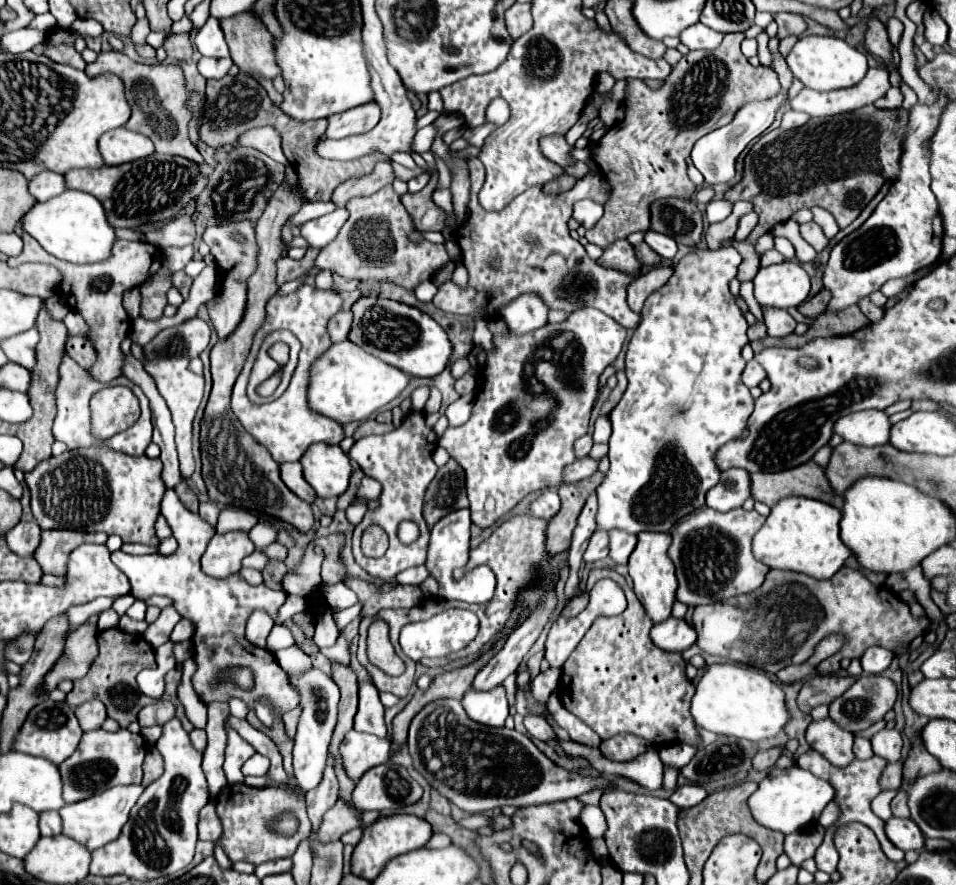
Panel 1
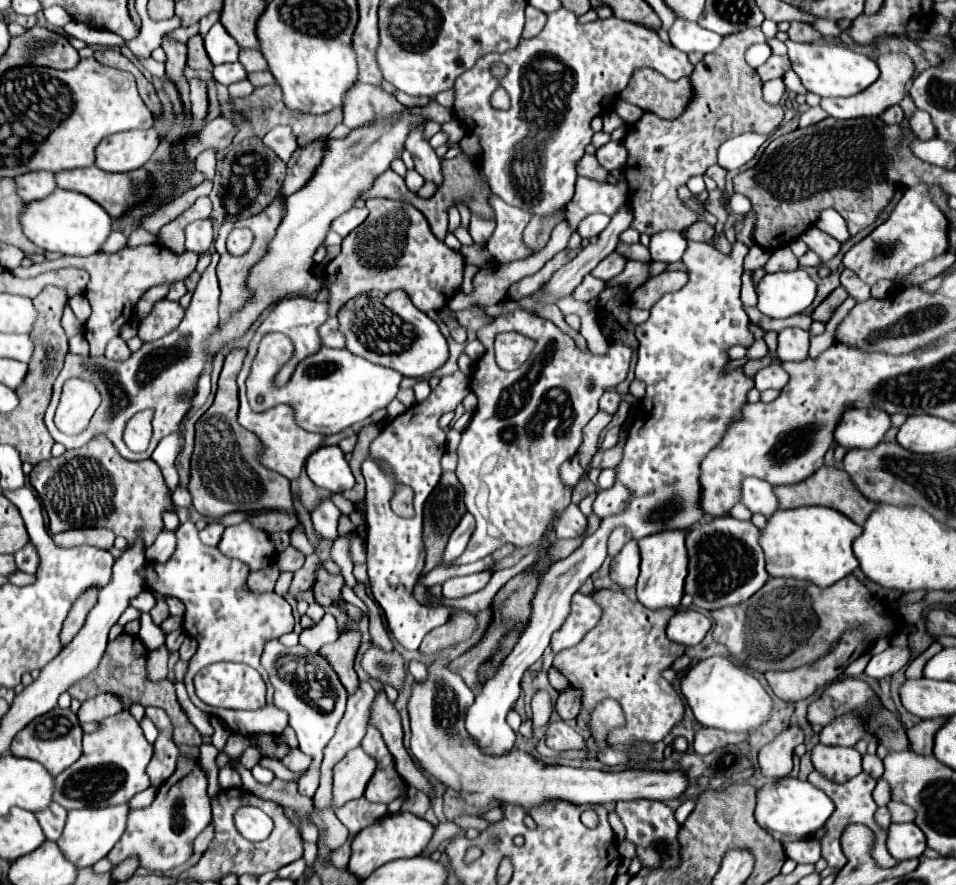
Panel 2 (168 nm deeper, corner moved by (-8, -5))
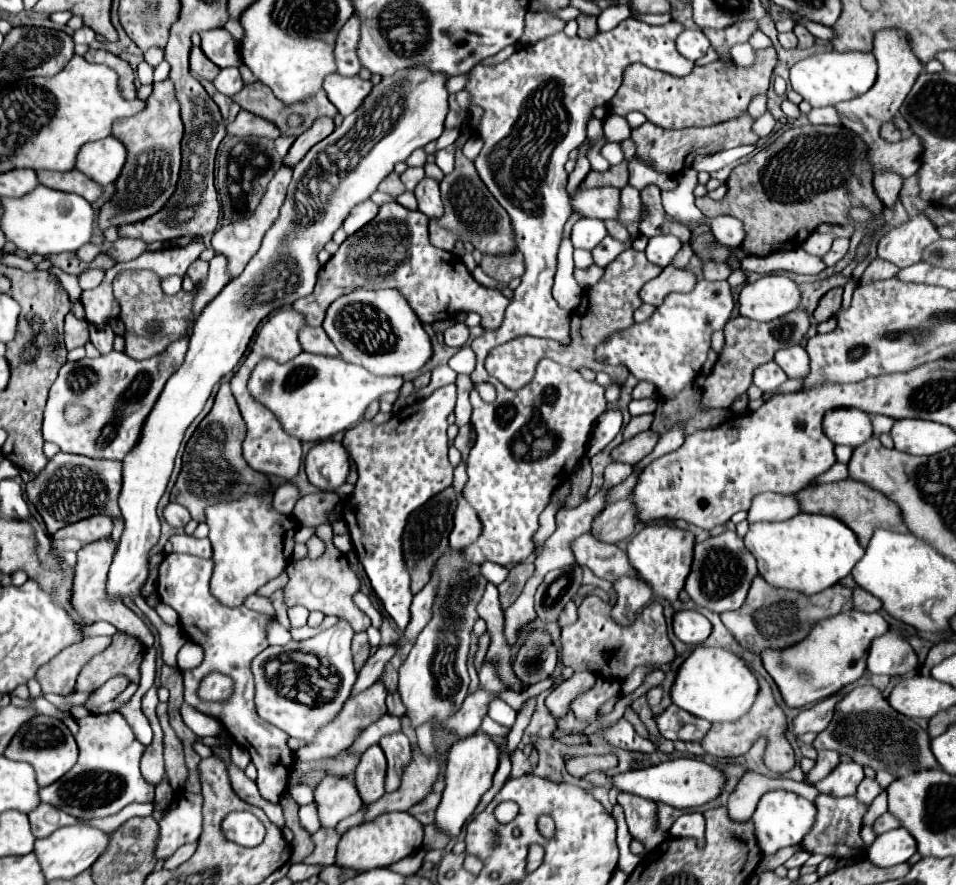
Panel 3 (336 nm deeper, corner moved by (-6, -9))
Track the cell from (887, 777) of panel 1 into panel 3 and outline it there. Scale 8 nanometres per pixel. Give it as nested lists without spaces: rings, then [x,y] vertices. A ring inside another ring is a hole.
[[[881,793],[881,795],[869,805],[867,813],[863,815],[863,825],[873,825],[873,821],[875,821],[877,817],[881,817],[885,811],[887,811],[887,795]]]

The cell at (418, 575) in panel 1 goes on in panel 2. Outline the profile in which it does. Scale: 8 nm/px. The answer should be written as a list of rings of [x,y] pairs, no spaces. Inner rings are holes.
[[[485,557],[481,561],[454,567],[437,565],[435,569],[431,569],[431,573],[419,577],[419,585],[423,585],[423,587],[441,585],[443,581],[447,581],[447,579],[455,576],[469,575],[469,573],[477,573],[477,571],[483,571],[483,569],[491,569],[491,565],[493,565],[493,559],[491,557]]]

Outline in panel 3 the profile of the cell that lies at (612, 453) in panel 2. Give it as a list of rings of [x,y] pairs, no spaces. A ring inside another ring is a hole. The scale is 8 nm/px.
[[[655,431],[639,433],[633,439],[623,441],[617,449],[613,449],[613,459],[635,465],[635,463],[639,463],[643,457],[647,457],[653,451],[657,441],[659,441],[659,435]]]

